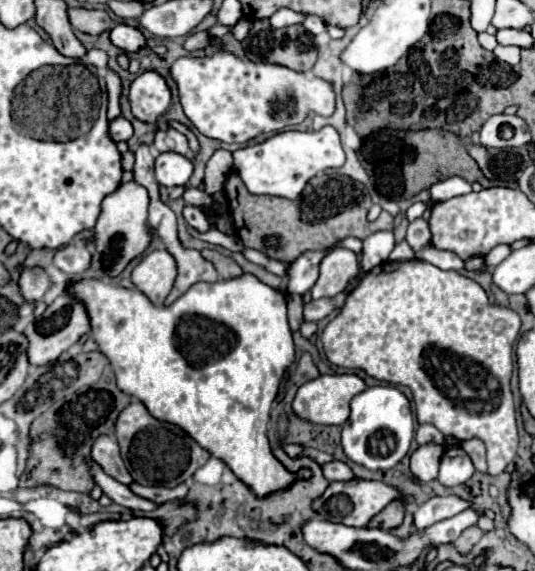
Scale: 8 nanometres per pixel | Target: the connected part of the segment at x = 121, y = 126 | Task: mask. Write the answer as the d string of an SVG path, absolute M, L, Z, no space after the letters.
M117 117L117 119L113 119L113 121L109 123L109 137L111 137L115 143L119 143L119 141L129 141L131 135L133 135L133 127L131 127L131 123L129 123L127 119Z

